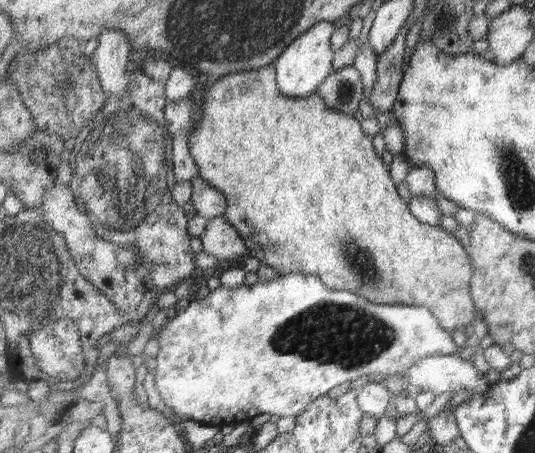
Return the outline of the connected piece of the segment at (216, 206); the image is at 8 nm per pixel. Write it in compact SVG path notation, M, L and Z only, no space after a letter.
M200 175L191 182L193 183L191 201L196 213L209 220L222 216L229 204L224 193L212 187Z

